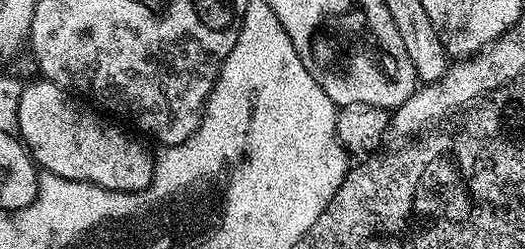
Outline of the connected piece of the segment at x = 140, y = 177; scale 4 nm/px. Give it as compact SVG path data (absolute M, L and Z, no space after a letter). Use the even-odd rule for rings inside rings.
M36 80L24 87L19 100L18 128L16 133L25 144L34 163L42 171L63 176L67 180L76 182L90 182L99 188L108 190L146 190L153 179L154 155L140 142L140 137L132 138L128 129L120 130L116 121L102 116L96 109L80 110L77 107L78 99L71 96L70 91L53 82Z

